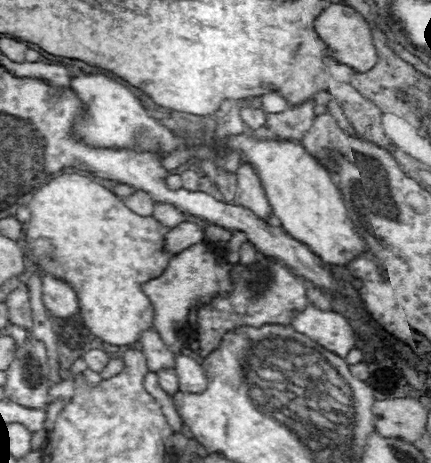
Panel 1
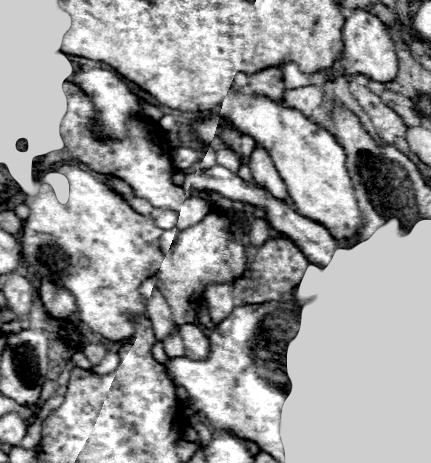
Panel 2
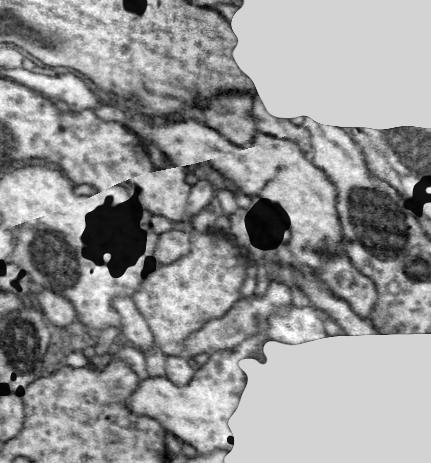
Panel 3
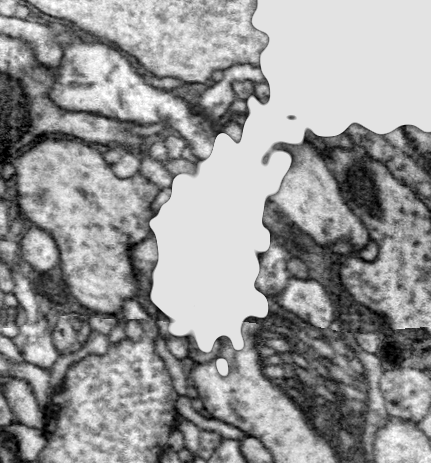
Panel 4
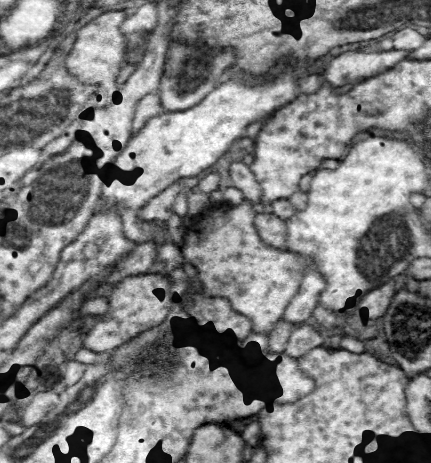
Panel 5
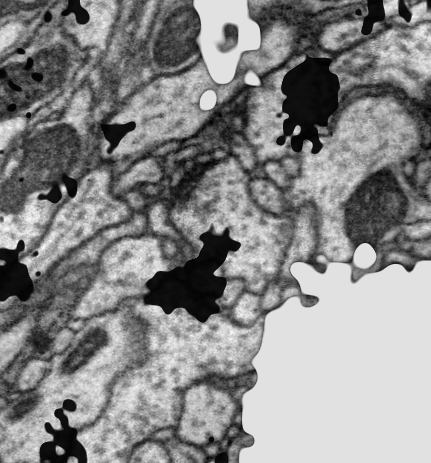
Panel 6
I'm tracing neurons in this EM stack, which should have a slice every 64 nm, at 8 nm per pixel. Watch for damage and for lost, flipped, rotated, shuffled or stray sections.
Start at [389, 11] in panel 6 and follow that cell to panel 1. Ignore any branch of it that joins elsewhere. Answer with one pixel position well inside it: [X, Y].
[11, 49]

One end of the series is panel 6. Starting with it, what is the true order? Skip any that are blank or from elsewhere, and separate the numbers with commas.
6, 5, 3, 2, 1, 4

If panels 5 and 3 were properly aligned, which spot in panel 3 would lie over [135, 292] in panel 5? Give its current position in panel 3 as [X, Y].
[299, 318]

